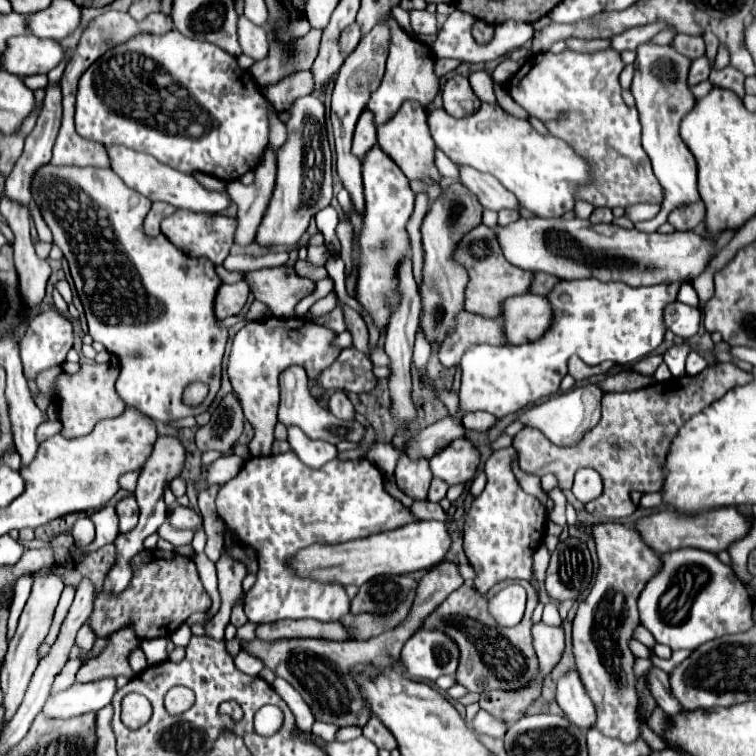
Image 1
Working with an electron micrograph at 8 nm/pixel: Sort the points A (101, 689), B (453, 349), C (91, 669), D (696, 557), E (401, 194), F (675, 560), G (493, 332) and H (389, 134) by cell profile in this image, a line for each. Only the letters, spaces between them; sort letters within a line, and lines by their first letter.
A
B G
C
D F
E
H

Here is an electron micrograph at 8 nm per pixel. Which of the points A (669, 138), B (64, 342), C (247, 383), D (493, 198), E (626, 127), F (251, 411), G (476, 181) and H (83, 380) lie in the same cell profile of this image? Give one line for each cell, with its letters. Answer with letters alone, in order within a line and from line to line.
A
B
C F
D G
E
H

